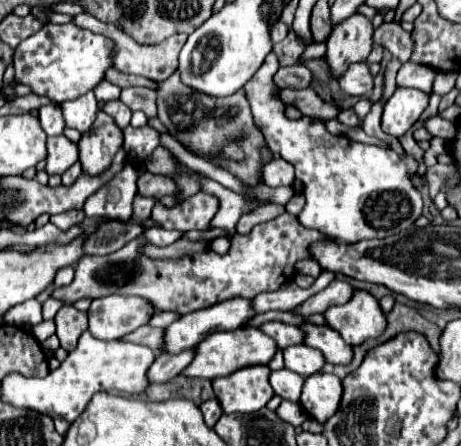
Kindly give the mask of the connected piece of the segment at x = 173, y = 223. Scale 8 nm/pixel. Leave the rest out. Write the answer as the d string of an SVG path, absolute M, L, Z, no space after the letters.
M201 191L201 195L193 195L193 199L187 199L185 203L173 207L173 211L157 207L157 211L153 211L153 221L157 221L163 229L207 229L218 209L219 199Z

